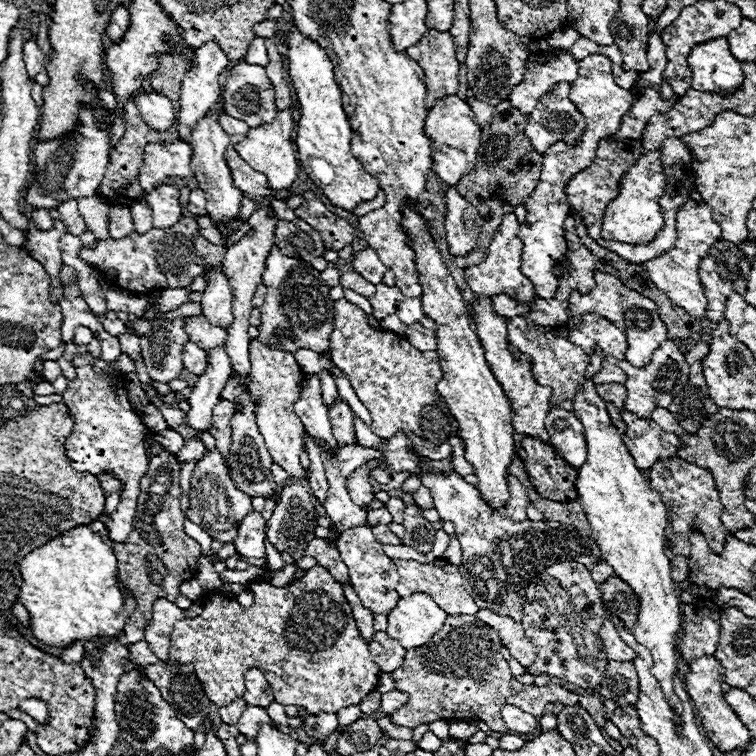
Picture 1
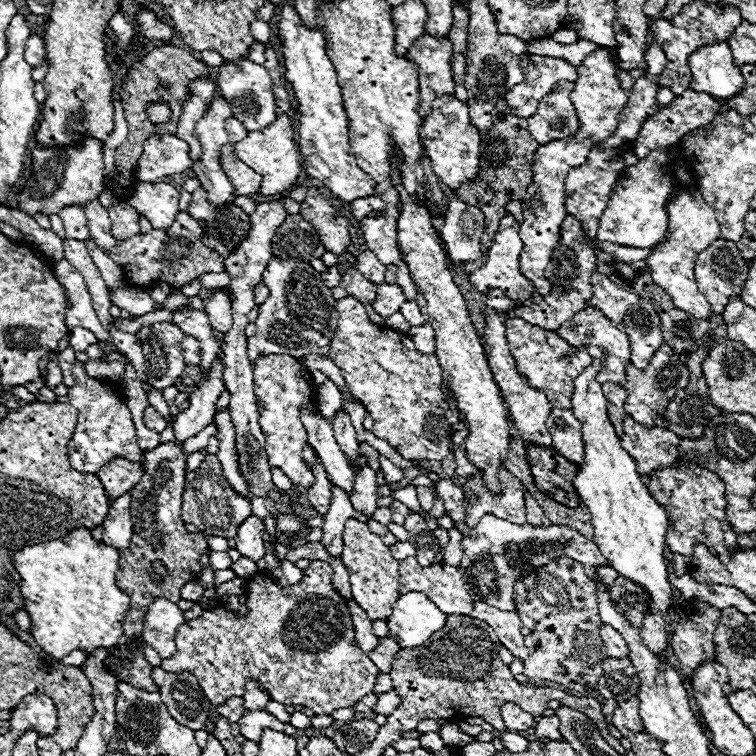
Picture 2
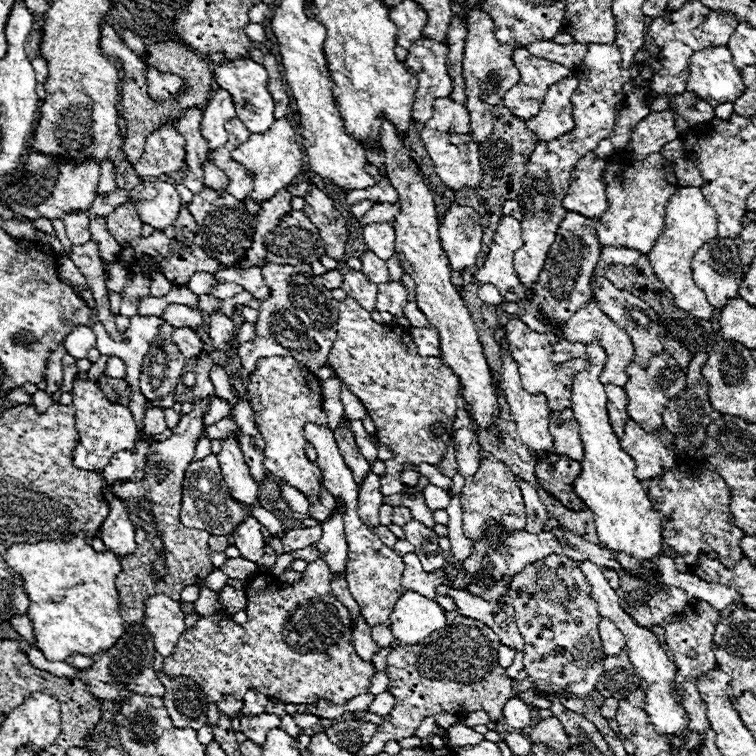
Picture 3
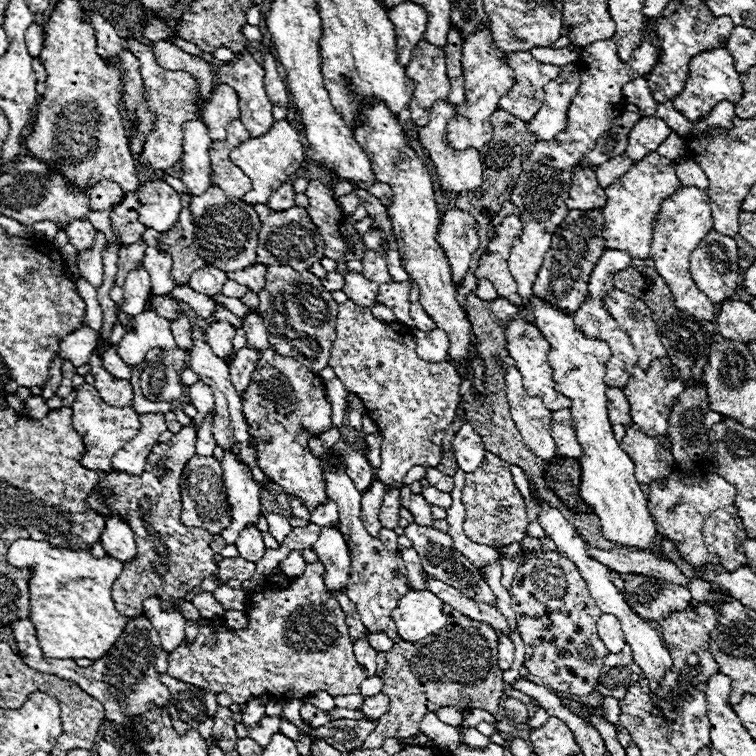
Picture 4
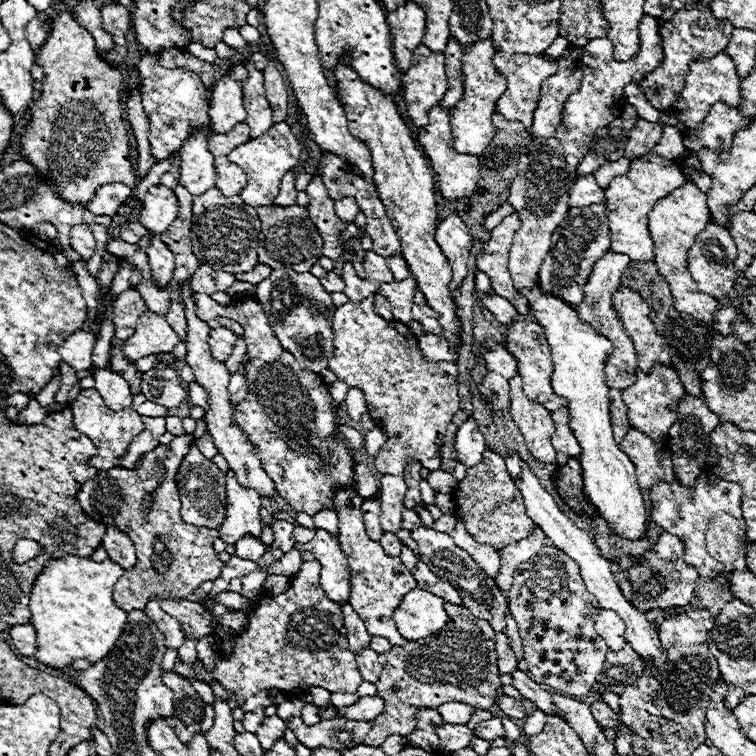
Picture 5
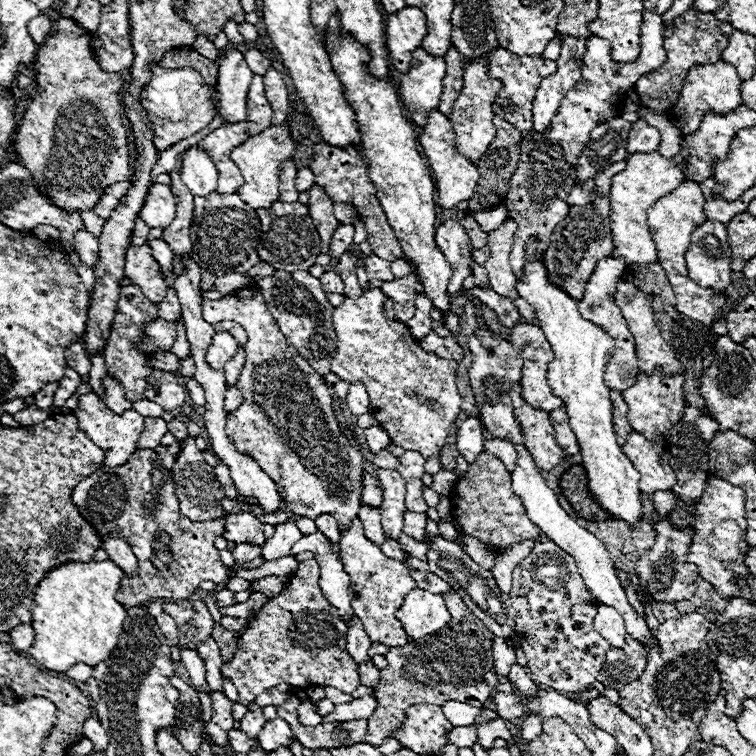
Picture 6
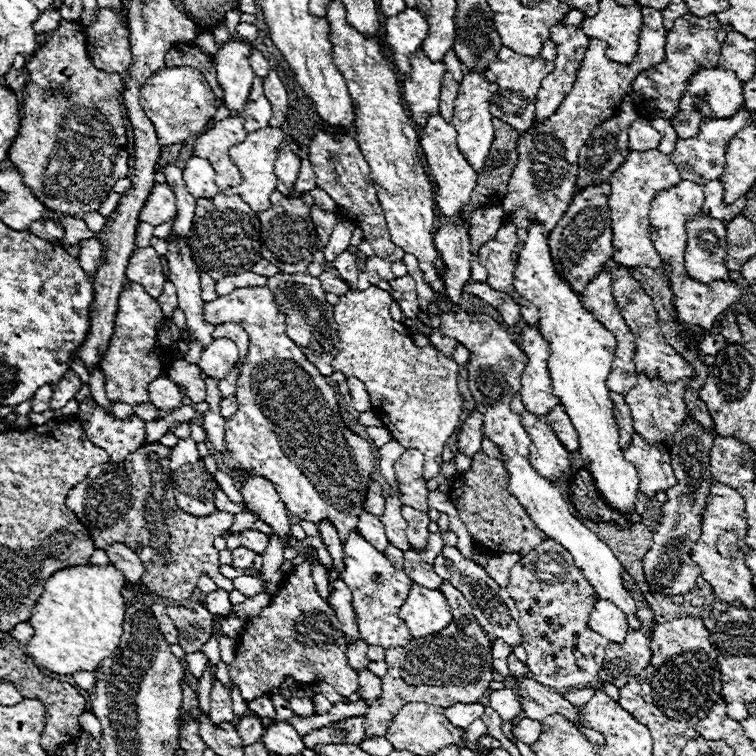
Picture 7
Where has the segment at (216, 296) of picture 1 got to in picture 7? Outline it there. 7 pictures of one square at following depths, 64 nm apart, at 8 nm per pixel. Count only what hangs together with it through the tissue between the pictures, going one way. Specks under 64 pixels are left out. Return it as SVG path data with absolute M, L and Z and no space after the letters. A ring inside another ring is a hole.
M216 338L200 358L200 368L214 378L224 378L232 364L238 360L238 346L230 338Z

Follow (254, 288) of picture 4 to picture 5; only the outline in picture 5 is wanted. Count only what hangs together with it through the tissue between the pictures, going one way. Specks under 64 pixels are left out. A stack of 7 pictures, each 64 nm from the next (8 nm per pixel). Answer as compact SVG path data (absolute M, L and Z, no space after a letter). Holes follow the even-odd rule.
M258 264L254 270L238 274L238 276L236 276L236 280L240 280L240 282L250 282L250 284L254 284L254 286L256 286L256 284L258 284L258 282L262 282L270 272L272 272L272 268L270 268L270 266Z

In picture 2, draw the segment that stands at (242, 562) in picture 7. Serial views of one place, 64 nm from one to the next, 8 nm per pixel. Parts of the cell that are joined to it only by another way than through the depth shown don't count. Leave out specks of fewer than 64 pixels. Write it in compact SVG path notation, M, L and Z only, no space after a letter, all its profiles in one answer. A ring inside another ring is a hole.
M248 516L240 526L238 526L238 534L234 538L236 542L236 550L258 562L260 558L264 558L264 534L266 534L266 528L264 528L264 522L258 518L258 516Z

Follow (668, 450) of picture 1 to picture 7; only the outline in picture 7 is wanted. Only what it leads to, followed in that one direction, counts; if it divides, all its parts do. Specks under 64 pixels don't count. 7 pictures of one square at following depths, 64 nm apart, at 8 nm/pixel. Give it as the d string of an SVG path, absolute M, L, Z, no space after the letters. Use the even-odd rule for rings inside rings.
M640 434L632 436L628 448L624 448L624 458L632 462L640 474L640 492L654 496L676 484L676 476L670 466L670 454L658 450L652 444L646 444Z

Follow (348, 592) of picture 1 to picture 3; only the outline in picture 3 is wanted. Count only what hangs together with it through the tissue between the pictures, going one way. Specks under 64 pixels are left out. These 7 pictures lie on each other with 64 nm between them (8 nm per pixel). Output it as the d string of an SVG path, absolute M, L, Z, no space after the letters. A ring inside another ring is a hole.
M360 616L354 624L354 646L356 646L356 652L360 654L360 658L368 658L372 660L372 656L378 652L378 646L376 642L372 640L372 634L370 634L370 626L366 624L366 620Z

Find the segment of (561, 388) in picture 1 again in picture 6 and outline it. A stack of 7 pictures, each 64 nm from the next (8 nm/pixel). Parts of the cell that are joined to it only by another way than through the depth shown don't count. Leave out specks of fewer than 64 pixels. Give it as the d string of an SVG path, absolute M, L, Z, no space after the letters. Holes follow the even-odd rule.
M516 324L510 332L510 344L512 348L522 356L524 360L524 366L522 366L522 378L520 378L520 386L522 386L522 394L524 394L524 400L530 404L530 406L536 406L538 410L556 410L556 408L562 408L564 402L552 394L550 390L550 384L548 384L548 364L552 362L554 354L552 354L552 348L542 332L540 326L536 324Z

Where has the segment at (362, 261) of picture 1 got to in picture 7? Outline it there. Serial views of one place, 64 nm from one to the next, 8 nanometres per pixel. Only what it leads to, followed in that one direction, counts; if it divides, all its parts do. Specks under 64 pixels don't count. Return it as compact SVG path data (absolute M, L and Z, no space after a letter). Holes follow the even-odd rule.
M372 256L372 258L366 260L366 272L368 272L370 276L374 276L374 278L380 278L380 280L392 280L392 278L396 278L396 276L392 274L392 270L390 270L390 264L384 262L384 260L378 258L378 256Z

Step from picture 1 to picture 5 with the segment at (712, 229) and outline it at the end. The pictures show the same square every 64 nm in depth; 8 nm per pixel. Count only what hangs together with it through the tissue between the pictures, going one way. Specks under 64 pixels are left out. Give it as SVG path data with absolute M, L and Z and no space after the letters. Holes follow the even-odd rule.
M686 182L684 186L680 186L678 190L668 194L666 198L662 198L652 208L650 234L654 240L654 262L658 266L658 272L664 276L664 280L670 286L670 292L674 296L674 308L678 312L692 314L694 318L710 324L714 320L714 314L720 308L720 304L716 298L702 294L688 272L688 246L694 244L700 230L704 230L708 226L708 222L712 220L706 200L708 200L708 196L704 192L700 192L694 184Z

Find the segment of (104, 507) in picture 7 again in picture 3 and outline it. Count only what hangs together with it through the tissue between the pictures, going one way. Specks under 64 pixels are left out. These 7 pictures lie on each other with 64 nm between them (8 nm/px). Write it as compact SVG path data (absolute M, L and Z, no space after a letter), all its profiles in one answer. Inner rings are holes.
M212 396L210 400L208 398L194 400L192 410L180 416L178 426L172 430L172 436L150 448L146 456L146 472L140 482L120 484L102 490L104 494L112 492L114 498L124 498L128 506L130 522L134 524L134 532L136 532L134 536L136 550L120 558L122 570L116 576L116 590L120 590L120 602L122 602L120 614L128 624L144 622L144 602L150 596L166 594L172 600L180 600L182 588L190 584L200 584L214 570L210 562L210 548L208 548L210 534L204 530L186 528L178 518L184 472L194 458L194 448L202 432L204 414L208 412L210 402L214 398L216 396Z

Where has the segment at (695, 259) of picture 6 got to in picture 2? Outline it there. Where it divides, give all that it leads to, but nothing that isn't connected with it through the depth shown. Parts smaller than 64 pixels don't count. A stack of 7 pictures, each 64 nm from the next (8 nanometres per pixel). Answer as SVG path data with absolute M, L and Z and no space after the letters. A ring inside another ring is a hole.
M720 238L720 240L712 242L712 246L708 246L708 250L700 252L696 258L696 280L698 280L702 294L708 298L714 316L720 316L724 312L724 306L728 304L728 300L742 292L746 278L748 278L748 262L740 256L736 242L728 242L728 240Z

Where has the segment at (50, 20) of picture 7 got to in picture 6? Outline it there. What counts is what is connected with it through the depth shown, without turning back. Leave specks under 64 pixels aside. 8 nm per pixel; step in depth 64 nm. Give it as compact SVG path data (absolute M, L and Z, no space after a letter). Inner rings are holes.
M36 16L34 20L28 22L28 34L32 36L32 40L34 40L36 44L42 44L42 42L46 40L50 28L52 28L52 26L50 26L50 22L48 22L46 16Z

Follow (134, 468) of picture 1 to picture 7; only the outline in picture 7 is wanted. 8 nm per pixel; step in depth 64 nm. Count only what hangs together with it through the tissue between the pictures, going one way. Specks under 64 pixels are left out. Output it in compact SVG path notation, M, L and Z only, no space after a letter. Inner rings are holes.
M92 396L80 404L78 416L84 420L88 440L108 452L110 462L120 464L128 454L144 444L144 420L136 414L126 420L114 418L110 412L100 408ZM110 544L104 548L108 558L110 558L110 564L114 564L128 582L138 582L144 574L144 566L140 562L140 558L126 546L126 544Z

